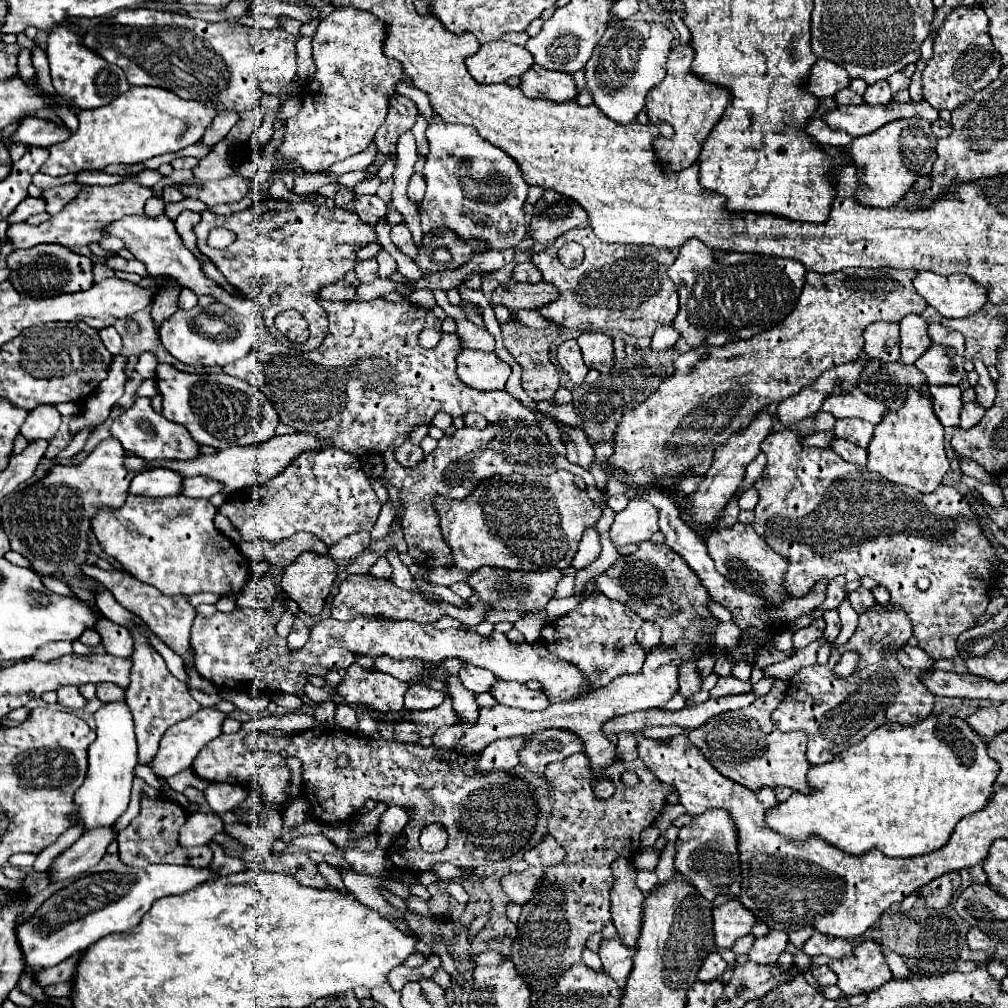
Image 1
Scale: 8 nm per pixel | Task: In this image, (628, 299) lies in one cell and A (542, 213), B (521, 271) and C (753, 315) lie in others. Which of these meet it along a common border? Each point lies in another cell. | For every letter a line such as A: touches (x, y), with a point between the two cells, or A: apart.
A: touches (564, 232)
B: touches (538, 269)
C: touches (675, 287)

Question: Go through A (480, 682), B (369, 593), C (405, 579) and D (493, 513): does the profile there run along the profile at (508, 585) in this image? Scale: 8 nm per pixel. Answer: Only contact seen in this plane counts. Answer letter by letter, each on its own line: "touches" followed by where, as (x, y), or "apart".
A: apart
B: touches (484, 601)
C: apart
D: touches (516, 570)

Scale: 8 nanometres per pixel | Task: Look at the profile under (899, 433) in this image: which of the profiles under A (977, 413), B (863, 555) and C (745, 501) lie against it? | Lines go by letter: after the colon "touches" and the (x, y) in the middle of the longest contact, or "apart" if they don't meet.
A: apart
B: touches (900, 484)
C: apart

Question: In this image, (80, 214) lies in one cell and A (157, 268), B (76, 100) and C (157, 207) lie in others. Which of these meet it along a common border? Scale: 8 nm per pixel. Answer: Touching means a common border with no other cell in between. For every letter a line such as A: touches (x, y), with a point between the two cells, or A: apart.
A: touches (120, 220)
B: apart
C: touches (148, 200)

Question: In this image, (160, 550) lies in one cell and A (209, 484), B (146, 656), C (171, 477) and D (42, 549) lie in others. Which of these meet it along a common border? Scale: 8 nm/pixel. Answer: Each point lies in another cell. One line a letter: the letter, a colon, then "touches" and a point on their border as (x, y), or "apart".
A: touches (195, 497)
B: apart
C: touches (154, 496)
D: touches (103, 507)

